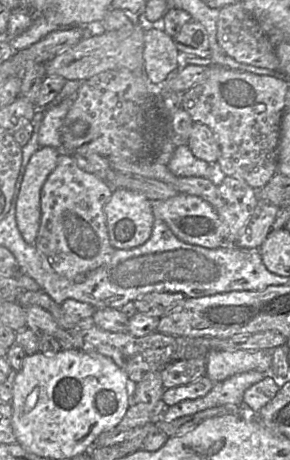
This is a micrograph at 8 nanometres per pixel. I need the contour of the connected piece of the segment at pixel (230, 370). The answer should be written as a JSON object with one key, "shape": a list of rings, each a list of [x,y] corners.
{"shape":[[[272,350],[209,351],[206,362],[206,376],[214,383],[247,371],[271,373]]]}

